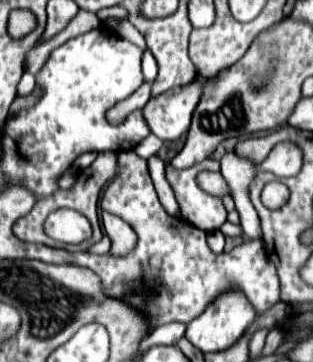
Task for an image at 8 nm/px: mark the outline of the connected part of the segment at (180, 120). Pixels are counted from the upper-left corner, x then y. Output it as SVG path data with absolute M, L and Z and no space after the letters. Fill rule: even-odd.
M193 81L187 87L177 87L175 91L151 97L143 107L143 119L147 119L149 131L163 141L175 141L185 135L199 95L201 85Z

